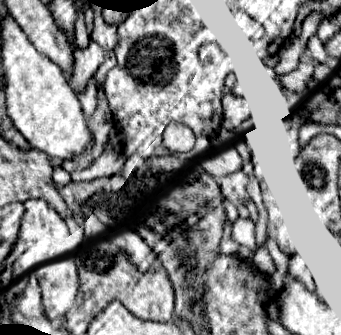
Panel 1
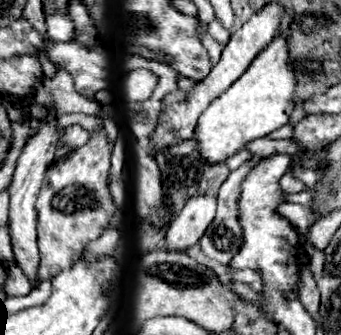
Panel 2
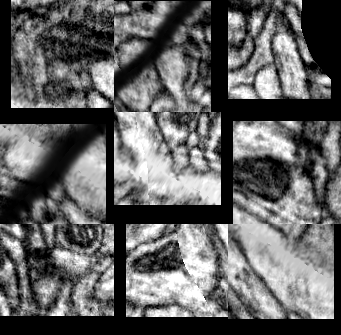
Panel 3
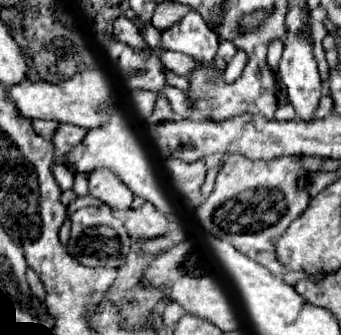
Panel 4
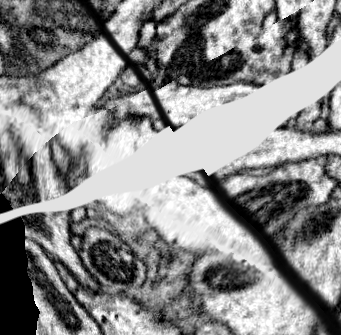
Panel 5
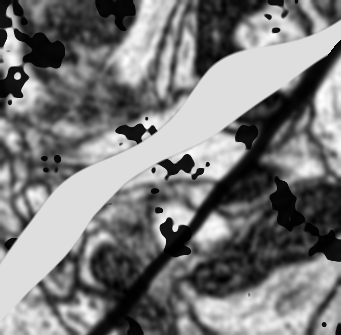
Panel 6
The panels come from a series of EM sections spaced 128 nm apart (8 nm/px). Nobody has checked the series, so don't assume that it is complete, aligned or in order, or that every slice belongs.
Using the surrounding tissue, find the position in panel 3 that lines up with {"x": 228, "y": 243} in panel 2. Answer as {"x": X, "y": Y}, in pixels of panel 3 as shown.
{"x": 81, "y": 232}

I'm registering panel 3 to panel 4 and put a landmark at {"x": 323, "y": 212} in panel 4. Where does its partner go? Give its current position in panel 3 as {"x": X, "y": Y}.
{"x": 328, "y": 183}

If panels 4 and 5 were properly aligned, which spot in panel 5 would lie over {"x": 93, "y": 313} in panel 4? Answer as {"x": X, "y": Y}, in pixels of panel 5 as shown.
{"x": 113, "y": 329}

